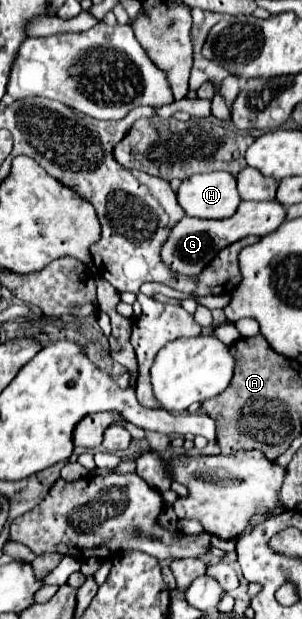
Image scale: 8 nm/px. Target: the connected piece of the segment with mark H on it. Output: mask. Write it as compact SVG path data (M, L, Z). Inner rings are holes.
M226 171L192 175L178 189L178 203L188 217L226 219L236 213L240 201L236 177Z

